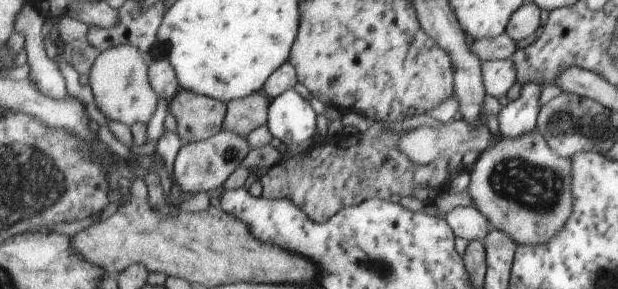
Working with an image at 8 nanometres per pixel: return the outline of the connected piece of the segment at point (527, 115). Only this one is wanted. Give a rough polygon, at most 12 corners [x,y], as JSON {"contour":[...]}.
{"contour":[[524,81],[514,100],[497,114],[501,138],[535,128],[538,97],[545,85]]}

